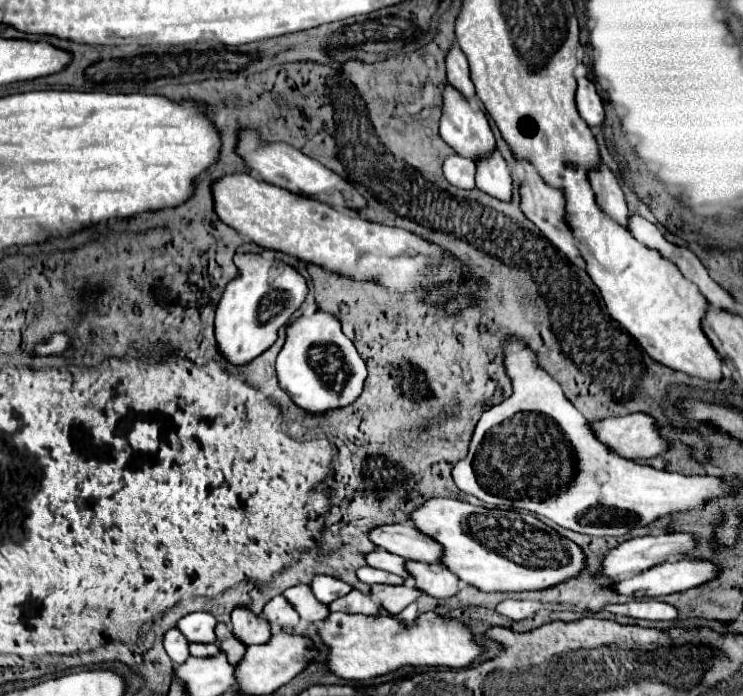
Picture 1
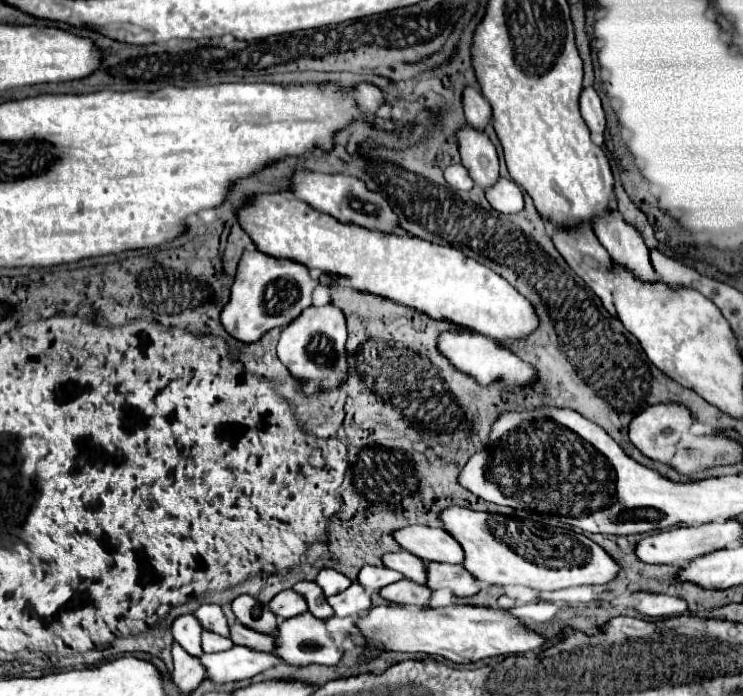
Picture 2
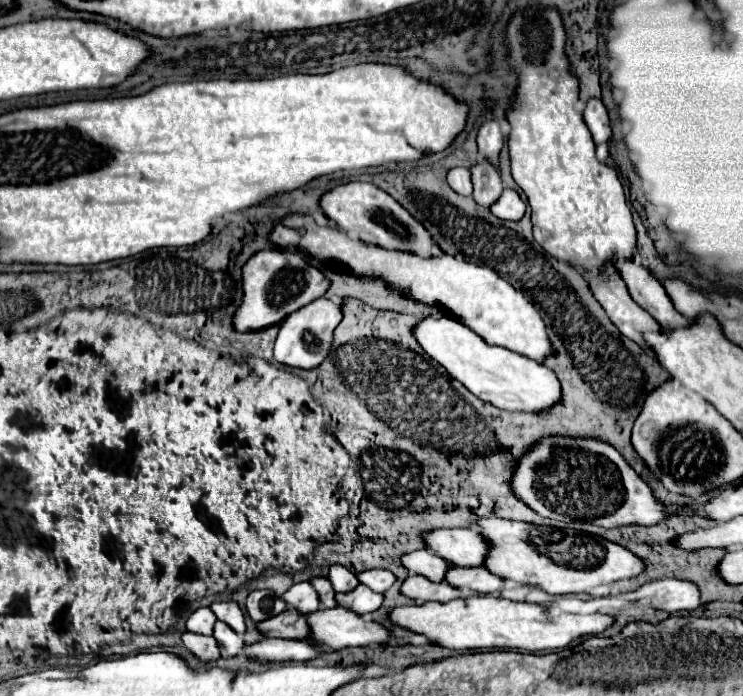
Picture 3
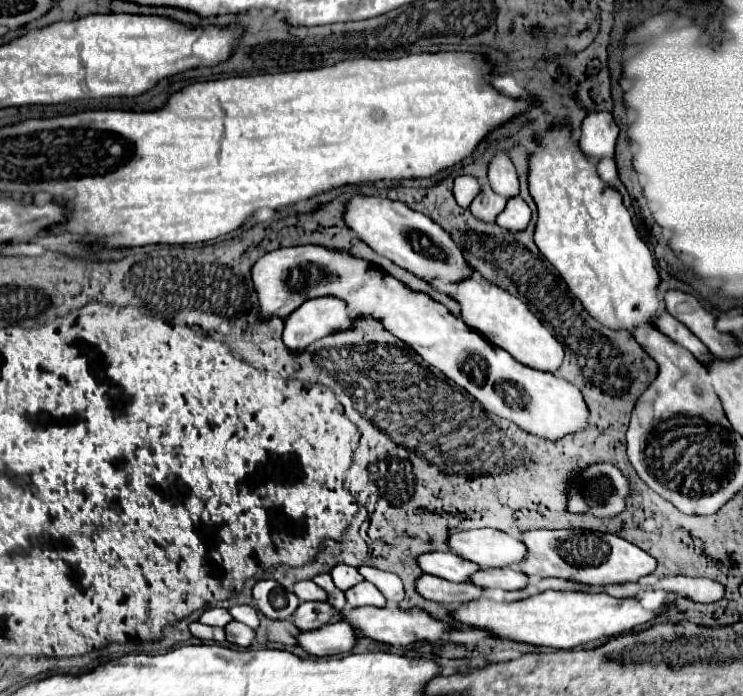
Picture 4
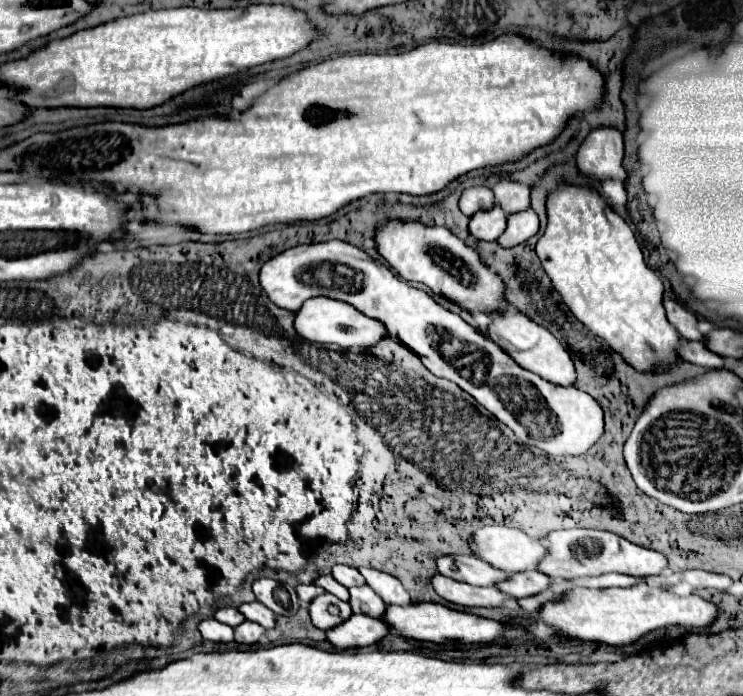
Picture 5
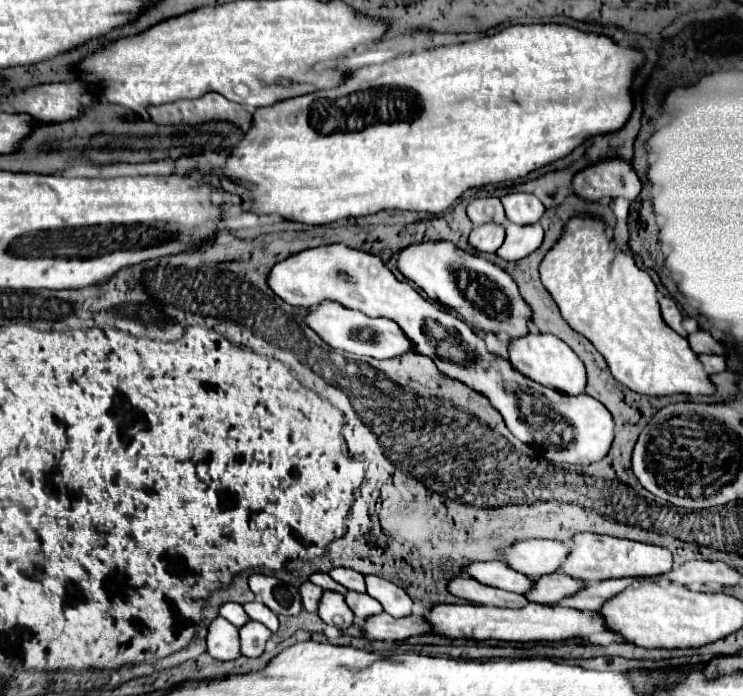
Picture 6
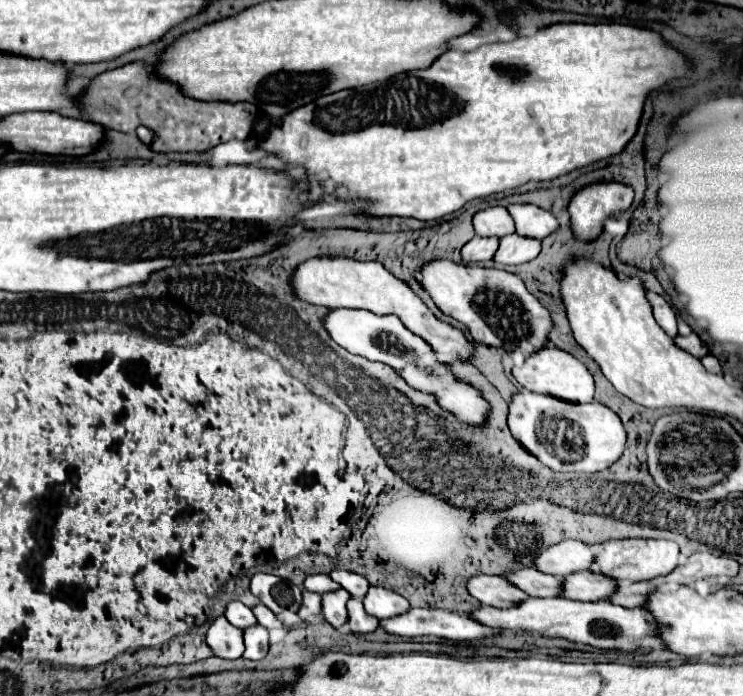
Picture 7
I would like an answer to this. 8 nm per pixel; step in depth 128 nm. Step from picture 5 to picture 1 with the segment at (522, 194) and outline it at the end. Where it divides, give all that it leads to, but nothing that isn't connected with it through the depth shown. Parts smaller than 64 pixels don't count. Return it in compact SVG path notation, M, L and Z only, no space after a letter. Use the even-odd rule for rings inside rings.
M458 44L450 46L444 62L446 62L446 78L448 78L448 82L458 92L464 92L464 96L468 96L468 100L474 100L476 92L474 92L474 84L472 84L470 72L468 72L468 60L466 60L464 52L458 48Z

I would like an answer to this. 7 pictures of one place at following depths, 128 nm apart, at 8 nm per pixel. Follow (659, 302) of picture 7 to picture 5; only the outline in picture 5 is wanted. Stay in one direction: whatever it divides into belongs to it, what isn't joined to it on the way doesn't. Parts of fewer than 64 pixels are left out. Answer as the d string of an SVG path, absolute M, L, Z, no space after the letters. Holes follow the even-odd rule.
M666 298L664 300L664 308L666 308L666 318L668 322L680 332L680 336L688 338L688 340L704 340L704 334L696 328L698 324L698 316L684 308L680 302Z

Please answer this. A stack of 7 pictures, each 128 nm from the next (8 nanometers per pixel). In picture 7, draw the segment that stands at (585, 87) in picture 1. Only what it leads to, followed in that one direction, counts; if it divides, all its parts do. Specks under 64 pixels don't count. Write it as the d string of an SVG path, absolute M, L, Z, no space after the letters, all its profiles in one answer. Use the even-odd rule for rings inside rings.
M596 182L578 190L568 206L570 224L576 238L594 240L602 232L604 220L618 210L628 210L634 190L622 182Z

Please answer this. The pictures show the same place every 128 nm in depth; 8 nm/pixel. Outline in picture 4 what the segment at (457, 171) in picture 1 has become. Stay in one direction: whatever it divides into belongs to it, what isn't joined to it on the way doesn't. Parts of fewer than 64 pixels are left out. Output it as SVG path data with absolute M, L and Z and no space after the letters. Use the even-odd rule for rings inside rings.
M462 174L462 176L454 178L454 196L456 196L456 202L462 208L470 206L470 202L474 200L478 190L480 190L480 184L478 184L478 180L474 176Z

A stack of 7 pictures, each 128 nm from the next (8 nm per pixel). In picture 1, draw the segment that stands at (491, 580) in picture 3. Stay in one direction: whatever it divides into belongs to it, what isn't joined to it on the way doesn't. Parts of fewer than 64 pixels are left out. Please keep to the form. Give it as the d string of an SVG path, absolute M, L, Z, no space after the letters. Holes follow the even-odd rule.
M408 562L408 574L412 576L414 588L434 598L450 598L460 590L458 576L448 572L442 564L424 564L424 562Z

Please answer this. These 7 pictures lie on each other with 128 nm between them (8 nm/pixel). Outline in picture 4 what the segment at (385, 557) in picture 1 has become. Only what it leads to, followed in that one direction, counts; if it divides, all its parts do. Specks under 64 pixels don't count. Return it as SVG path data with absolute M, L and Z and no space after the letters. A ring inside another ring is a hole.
M426 552L416 558L422 572L440 576L448 582L470 582L472 572L480 570L470 560L464 560L452 552Z

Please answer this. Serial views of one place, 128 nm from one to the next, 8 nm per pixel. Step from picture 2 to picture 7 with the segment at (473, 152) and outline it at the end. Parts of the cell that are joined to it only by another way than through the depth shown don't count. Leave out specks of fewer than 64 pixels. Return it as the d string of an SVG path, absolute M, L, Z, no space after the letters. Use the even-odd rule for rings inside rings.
M474 236L470 242L462 248L464 262L488 262L494 258L498 250L498 238L496 236Z

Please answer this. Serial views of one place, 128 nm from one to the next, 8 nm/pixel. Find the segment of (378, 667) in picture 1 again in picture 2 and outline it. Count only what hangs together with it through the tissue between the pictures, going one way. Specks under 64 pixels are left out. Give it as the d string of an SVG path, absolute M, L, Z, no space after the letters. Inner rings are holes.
M378 606L360 614L354 620L354 626L366 640L362 652L362 660L366 662L378 658L380 652L420 652L428 656L440 656L454 664L470 664L500 654L524 654L546 644L544 636L528 630L510 612L490 610L486 606ZM374 634L382 634L386 640L376 640Z

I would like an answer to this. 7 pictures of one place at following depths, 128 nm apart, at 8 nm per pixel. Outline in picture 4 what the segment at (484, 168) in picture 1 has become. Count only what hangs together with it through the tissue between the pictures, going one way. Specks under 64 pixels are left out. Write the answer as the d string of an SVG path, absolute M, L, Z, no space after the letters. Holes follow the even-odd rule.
M512 196L512 198L508 198L506 208L496 216L496 224L500 224L502 228L508 228L508 230L520 230L520 228L528 226L530 216L532 216L532 212L530 212L528 204L520 196Z

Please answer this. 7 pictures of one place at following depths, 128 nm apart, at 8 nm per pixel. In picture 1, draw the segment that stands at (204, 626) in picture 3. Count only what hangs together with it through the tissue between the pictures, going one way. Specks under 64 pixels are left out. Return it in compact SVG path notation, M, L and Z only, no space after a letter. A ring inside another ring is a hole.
M176 628L166 632L164 648L174 664L182 664L188 658L188 642L184 640L184 636L180 636L180 632L176 632Z

